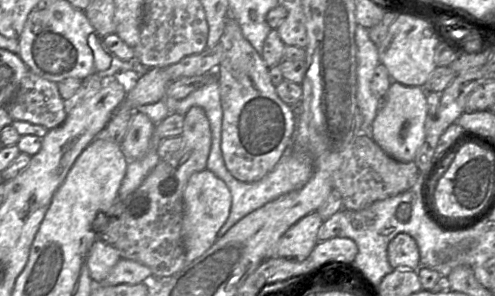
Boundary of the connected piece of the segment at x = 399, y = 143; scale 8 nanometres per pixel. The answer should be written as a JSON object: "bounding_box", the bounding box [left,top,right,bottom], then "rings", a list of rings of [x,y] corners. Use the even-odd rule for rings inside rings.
{"bounding_box":[371,81,428,162],"rings":[[[392,81],[371,126],[371,138],[382,150],[400,162],[413,161],[425,139],[428,116],[427,92],[421,86],[406,86]]]}

